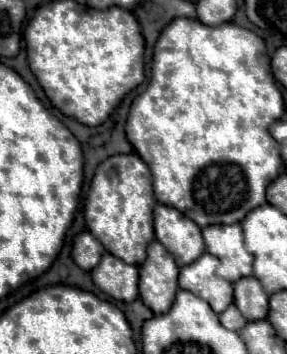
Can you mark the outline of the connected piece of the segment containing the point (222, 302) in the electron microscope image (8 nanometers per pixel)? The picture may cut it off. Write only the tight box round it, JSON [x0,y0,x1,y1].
[179,252,233,314]

